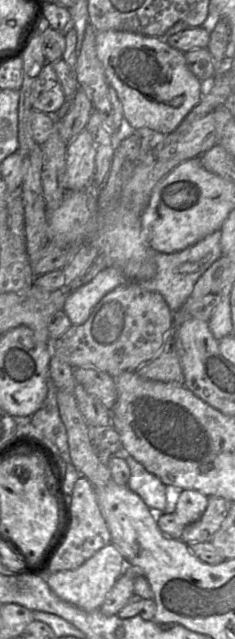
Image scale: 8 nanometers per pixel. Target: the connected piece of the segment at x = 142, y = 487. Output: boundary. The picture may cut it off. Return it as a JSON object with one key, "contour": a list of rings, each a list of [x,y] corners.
{"contour":[[[133,457],[126,459],[130,469],[128,488],[136,493],[144,503],[156,514],[163,513],[167,508],[167,498],[170,493],[177,493],[174,487],[167,487],[157,476],[148,472],[145,467]]]}

